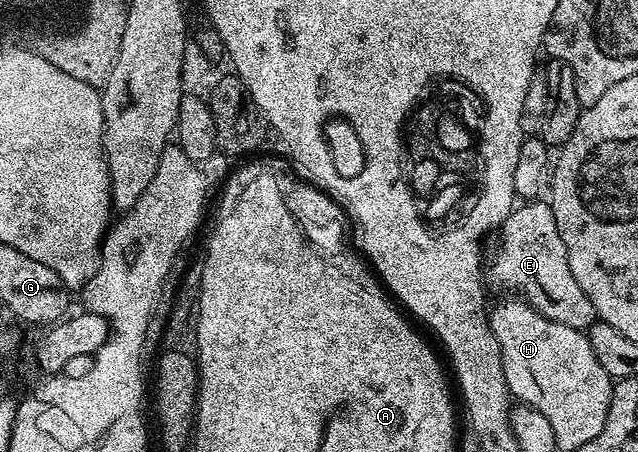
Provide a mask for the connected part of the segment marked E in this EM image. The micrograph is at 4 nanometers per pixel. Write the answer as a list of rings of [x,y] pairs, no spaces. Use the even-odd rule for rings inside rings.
[[[527,200],[516,205],[511,215],[503,221],[503,225],[497,231],[499,243],[495,251],[489,254],[489,278],[499,286],[504,286],[507,292],[519,292],[523,290],[522,297],[541,316],[553,320],[557,324],[571,326],[575,330],[586,330],[597,321],[597,315],[593,308],[593,300],[581,292],[581,287],[569,269],[569,256],[565,252],[565,240],[561,240],[561,232],[557,232],[557,220],[553,216],[550,205],[543,200]]]

